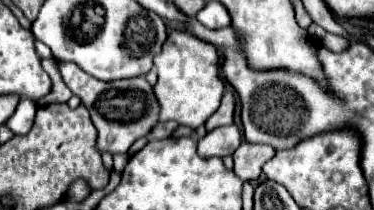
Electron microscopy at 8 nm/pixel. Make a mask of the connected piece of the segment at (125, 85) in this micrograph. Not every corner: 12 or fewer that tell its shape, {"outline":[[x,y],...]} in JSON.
{"outline":[[58,61],[98,149],[126,153],[158,123],[146,77],[100,81]]}

